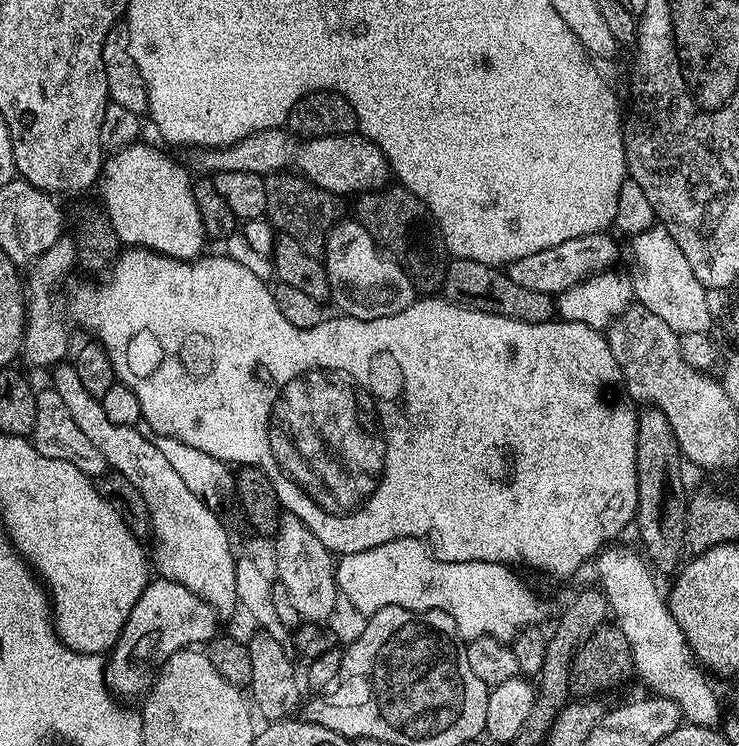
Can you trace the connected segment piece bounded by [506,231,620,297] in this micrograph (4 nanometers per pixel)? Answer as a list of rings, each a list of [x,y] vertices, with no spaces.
[[[607,231],[586,234],[582,238],[570,238],[570,242],[562,242],[558,246],[550,246],[550,250],[538,250],[538,254],[526,254],[526,258],[518,258],[507,265],[508,277],[518,286],[526,286],[526,290],[538,290],[542,294],[555,297],[557,294],[573,288],[583,280],[599,277],[620,256],[620,248],[616,240]]]

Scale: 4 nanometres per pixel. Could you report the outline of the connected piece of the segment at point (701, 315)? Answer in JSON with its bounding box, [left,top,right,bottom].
[631,224,712,335]

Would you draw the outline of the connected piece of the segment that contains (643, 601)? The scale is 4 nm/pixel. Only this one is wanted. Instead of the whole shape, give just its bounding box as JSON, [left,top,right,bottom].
[595,546,721,728]

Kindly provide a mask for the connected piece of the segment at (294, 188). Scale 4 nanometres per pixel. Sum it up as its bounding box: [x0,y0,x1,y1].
[264,172,337,257]

